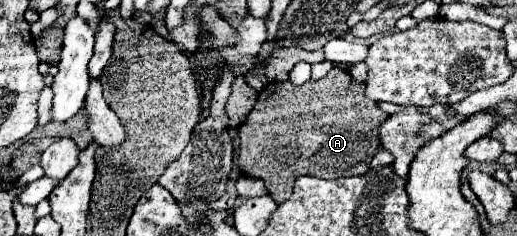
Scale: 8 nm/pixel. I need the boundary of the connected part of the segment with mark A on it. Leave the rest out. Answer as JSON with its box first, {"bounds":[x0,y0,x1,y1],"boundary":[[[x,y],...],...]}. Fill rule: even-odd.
{"bounds":[238,67,388,203],"boundary":[[[332,67],[332,71],[324,79],[310,79],[304,85],[294,85],[290,81],[284,83],[268,83],[260,93],[254,109],[248,119],[240,125],[240,153],[238,167],[254,179],[262,179],[266,183],[268,195],[282,203],[292,195],[294,181],[300,175],[314,175],[318,179],[338,179],[364,175],[370,169],[370,161],[376,155],[380,141],[378,129],[382,121],[386,121],[388,113],[384,113],[376,101],[370,101],[364,95],[364,83],[358,83],[350,77],[348,71]]]}

